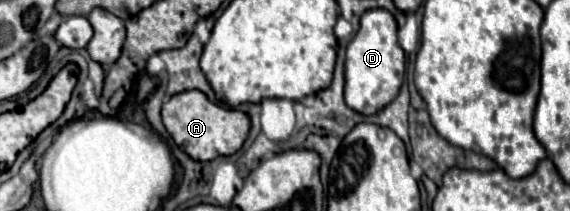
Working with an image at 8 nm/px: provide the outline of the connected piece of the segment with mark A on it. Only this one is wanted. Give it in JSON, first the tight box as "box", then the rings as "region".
{"box":[162,90,250,162],"region":[[[186,90],[182,94],[174,94],[162,106],[162,122],[174,142],[194,160],[206,162],[216,156],[230,156],[242,148],[244,140],[250,132],[250,118],[246,112],[222,108],[208,100],[208,96],[200,90]]]}

